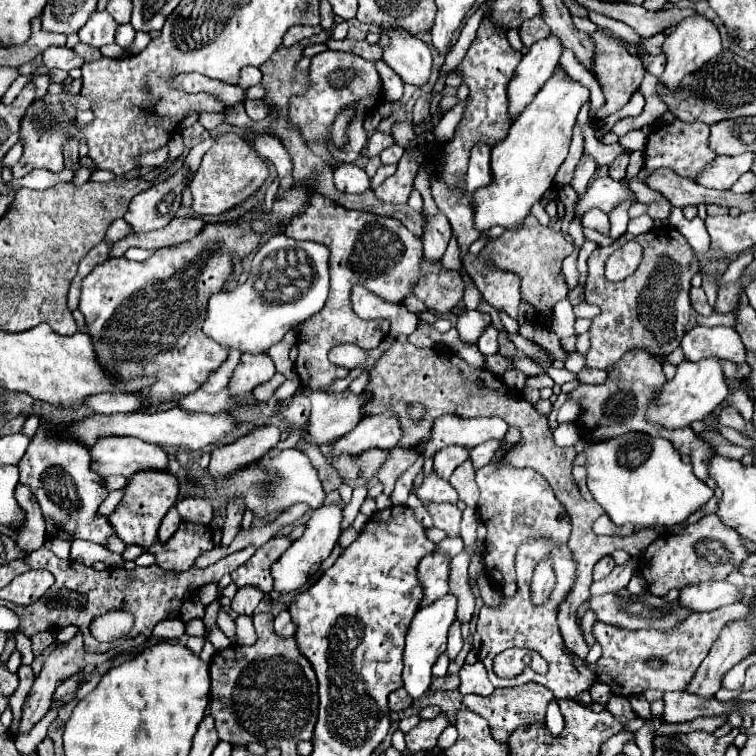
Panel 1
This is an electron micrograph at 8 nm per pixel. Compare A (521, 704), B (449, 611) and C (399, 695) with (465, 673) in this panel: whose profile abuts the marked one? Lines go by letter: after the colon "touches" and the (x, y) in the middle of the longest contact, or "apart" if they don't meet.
A: touches (480, 694)
B: apart
C: apart

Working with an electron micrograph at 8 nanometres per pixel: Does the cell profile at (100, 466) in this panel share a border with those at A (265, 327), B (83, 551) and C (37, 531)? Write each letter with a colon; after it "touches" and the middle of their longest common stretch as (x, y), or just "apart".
A: apart
B: apart
C: apart

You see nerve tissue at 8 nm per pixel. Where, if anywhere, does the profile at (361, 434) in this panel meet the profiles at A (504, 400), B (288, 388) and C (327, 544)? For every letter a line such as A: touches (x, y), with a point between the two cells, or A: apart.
A: touches (398, 421)
B: apart
C: apart

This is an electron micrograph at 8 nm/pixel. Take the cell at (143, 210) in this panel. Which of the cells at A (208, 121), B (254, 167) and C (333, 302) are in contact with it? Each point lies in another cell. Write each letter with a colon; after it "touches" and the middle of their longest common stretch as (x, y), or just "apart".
A: apart
B: touches (192, 179)
C: apart

